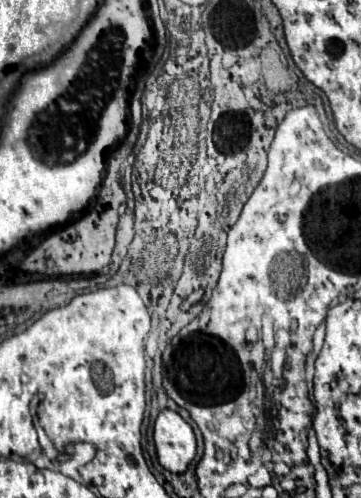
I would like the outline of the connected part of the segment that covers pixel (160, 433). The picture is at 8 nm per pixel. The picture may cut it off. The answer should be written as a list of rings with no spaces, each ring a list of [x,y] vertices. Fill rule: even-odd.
[[[162,410],[154,424],[158,462],[176,474],[186,472],[196,456],[196,436],[192,426],[174,410]]]

